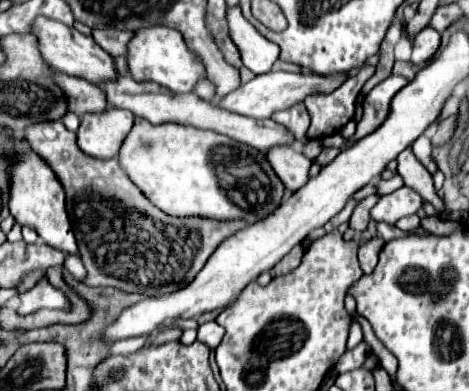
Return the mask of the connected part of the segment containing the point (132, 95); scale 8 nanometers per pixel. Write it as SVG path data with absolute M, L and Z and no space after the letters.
M119 76L115 82L109 82L103 88L107 92L109 104L113 104L115 108L125 108L133 112L135 116L149 120L151 124L163 124L163 122L191 124L195 128L213 130L213 132L231 136L233 140L239 140L241 144L257 148L259 152L269 152L273 146L295 146L297 144L293 132L289 132L281 124L273 120L255 120L255 118L247 118L247 116L221 110L213 106L211 102L201 100L197 94L173 94L167 88L159 88L159 84L149 84L149 82L137 84L131 76Z

